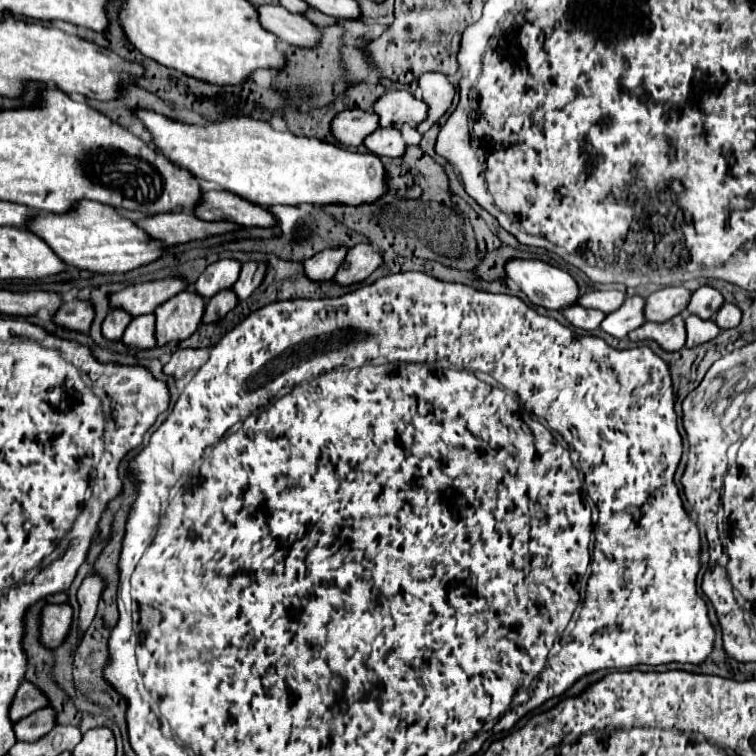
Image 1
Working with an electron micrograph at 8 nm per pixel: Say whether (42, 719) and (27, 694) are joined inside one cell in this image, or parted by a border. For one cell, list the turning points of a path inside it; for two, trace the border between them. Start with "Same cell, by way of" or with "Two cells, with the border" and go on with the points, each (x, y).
Two cells, with the border (14, 723), (49, 705)

